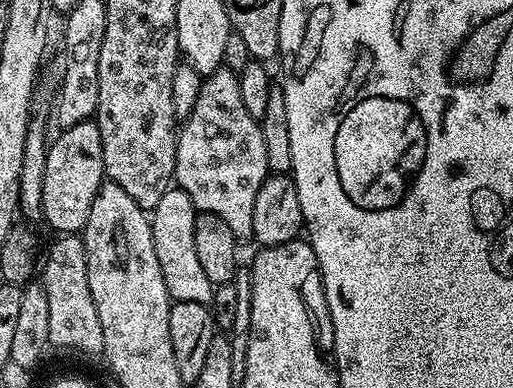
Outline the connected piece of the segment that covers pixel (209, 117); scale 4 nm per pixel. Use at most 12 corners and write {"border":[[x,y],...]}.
{"border":[[238,72],[202,82],[151,208],[170,300],[209,305],[199,212],[252,240],[270,174]]}

